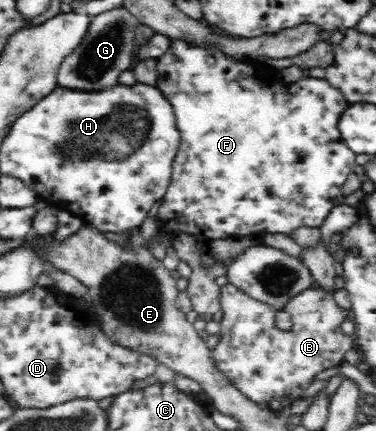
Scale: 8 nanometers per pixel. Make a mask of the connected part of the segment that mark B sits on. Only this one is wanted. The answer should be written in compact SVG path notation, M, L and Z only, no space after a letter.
M232 284L220 287L219 305L218 311L222 312L222 320L220 320L218 342L211 350L211 360L221 376L226 378L238 393L271 411L281 411L303 398L314 376L340 364L345 360L344 354L354 348L352 334L342 332L342 324L347 318L348 311L335 302L333 292L311 288L292 296L284 307L290 314L290 322L292 322L290 330L280 330L276 326L277 307L248 297Z

